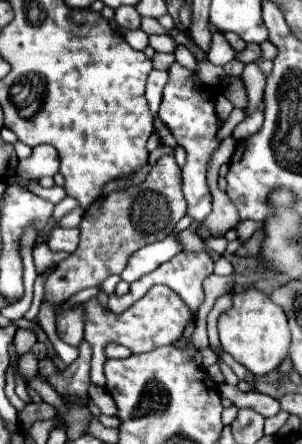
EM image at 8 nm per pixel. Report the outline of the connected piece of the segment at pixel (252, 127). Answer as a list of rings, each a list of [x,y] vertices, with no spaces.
[[[259,109],[257,113],[245,117],[245,119],[235,127],[233,137],[235,137],[237,141],[245,141],[247,137],[255,135],[255,133],[261,129],[261,123],[263,123],[263,109]]]

